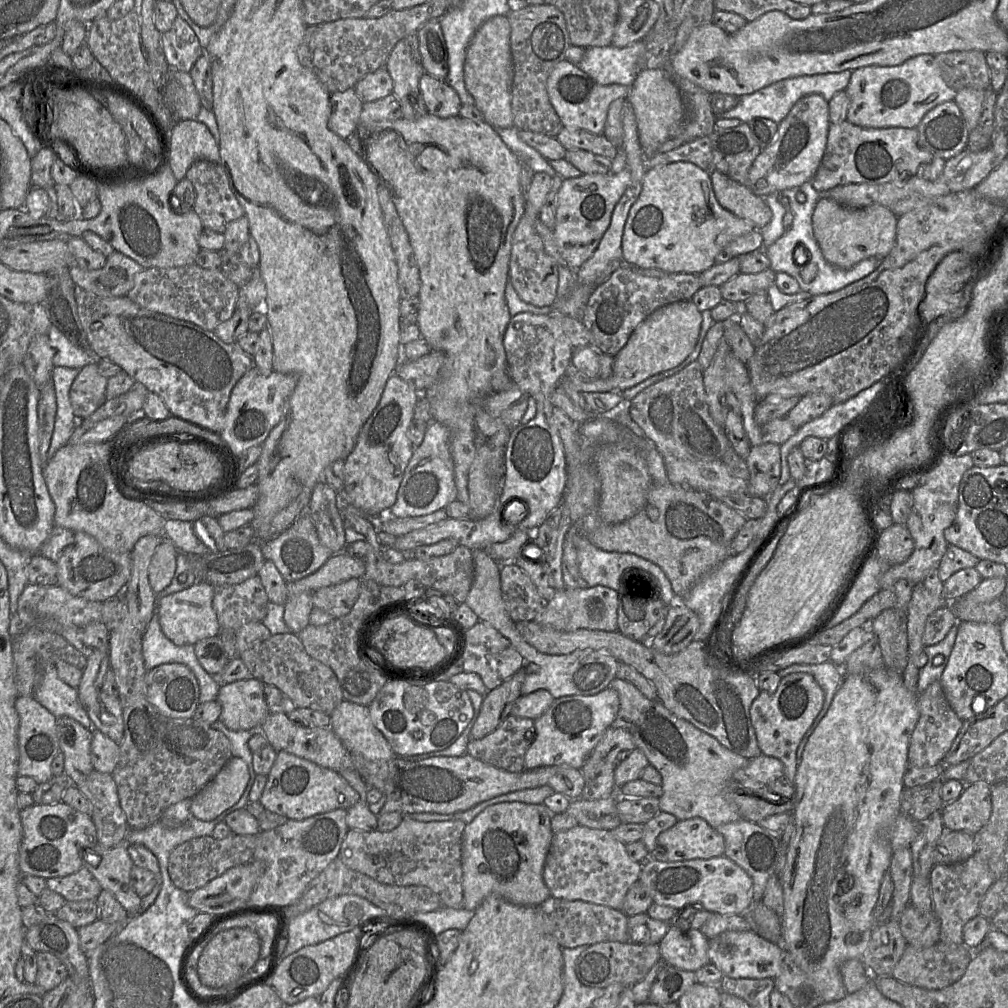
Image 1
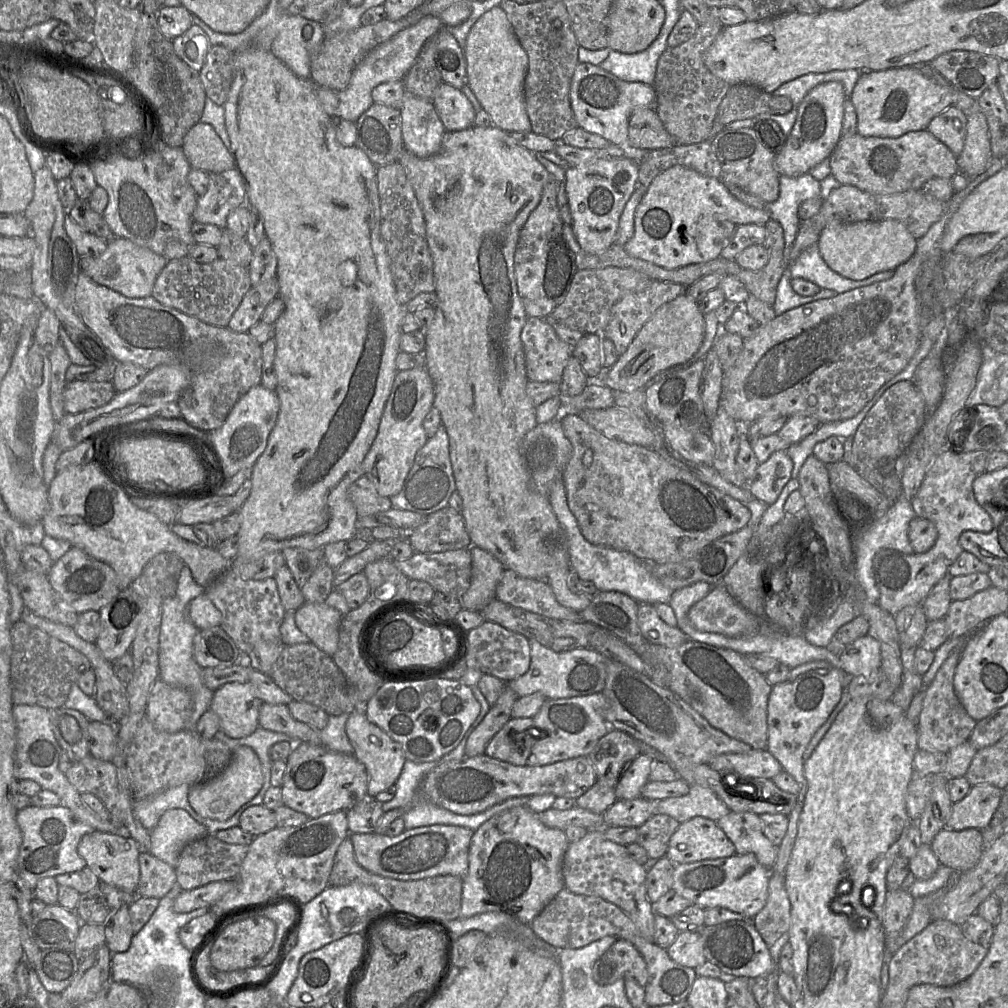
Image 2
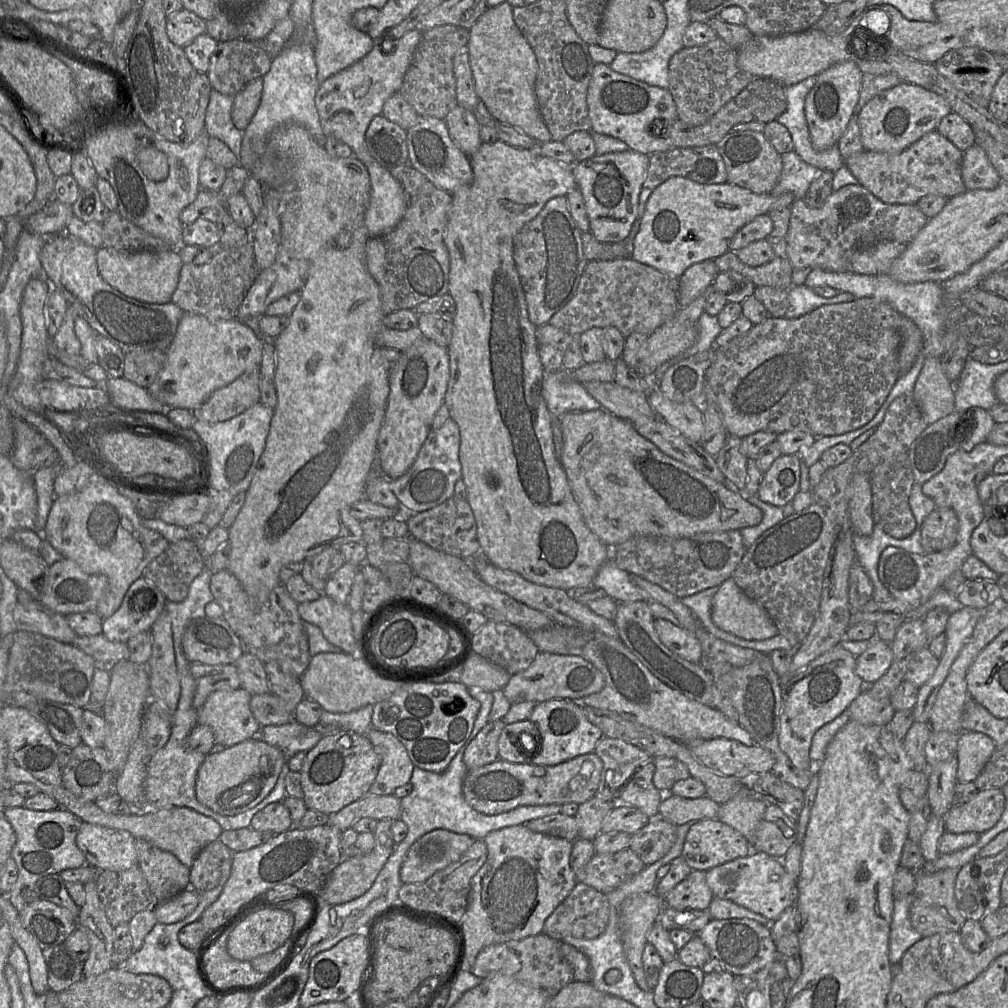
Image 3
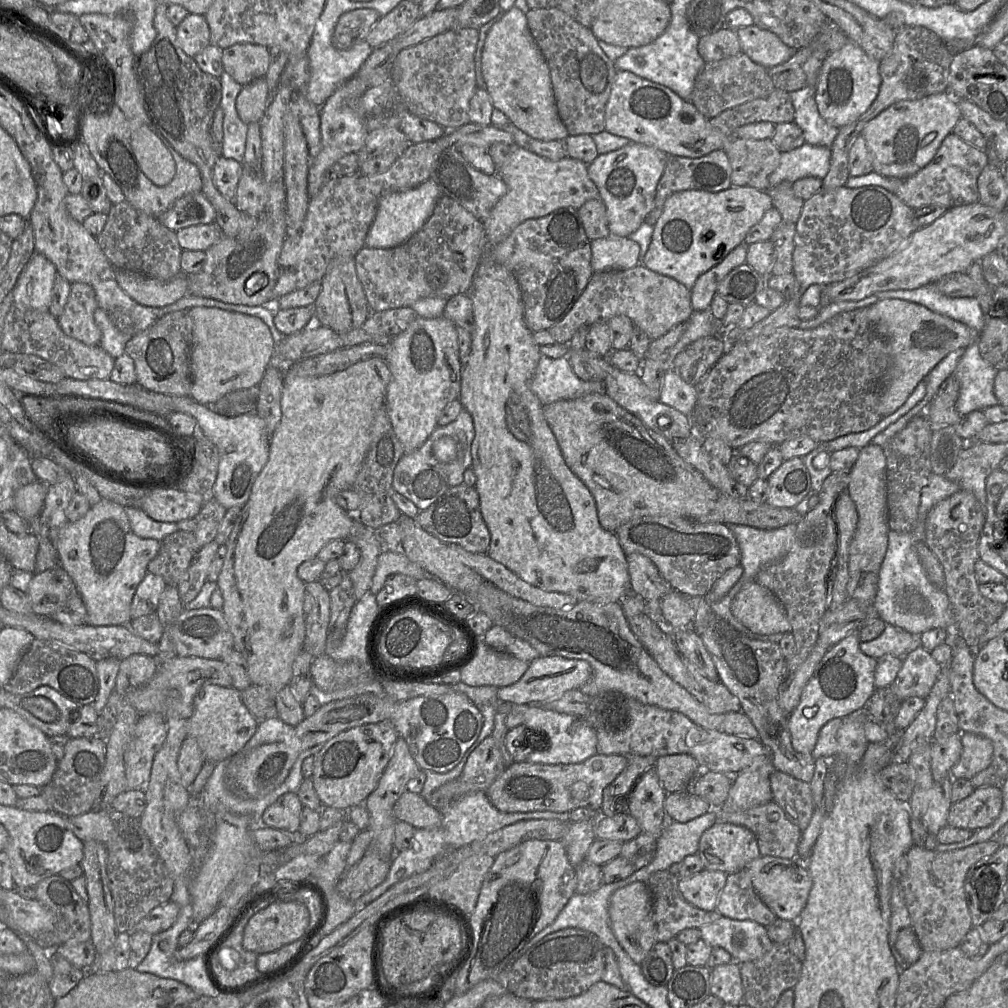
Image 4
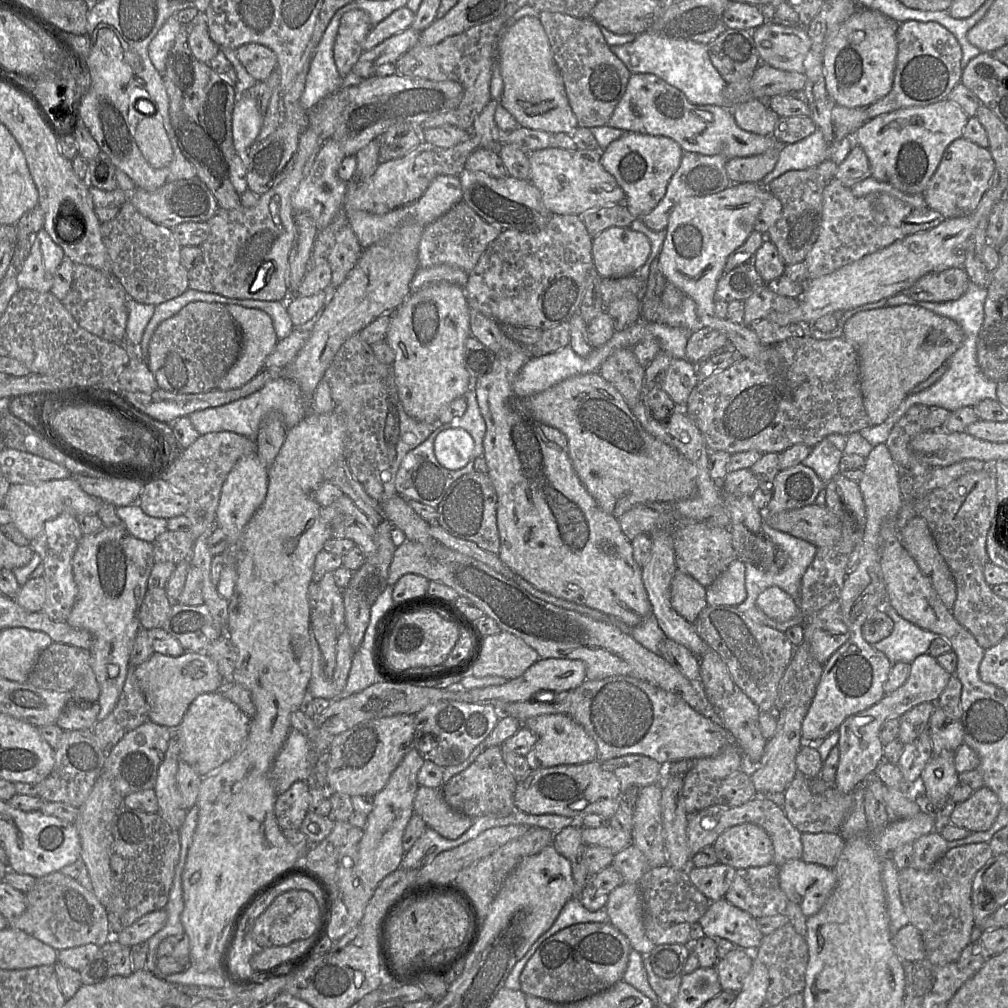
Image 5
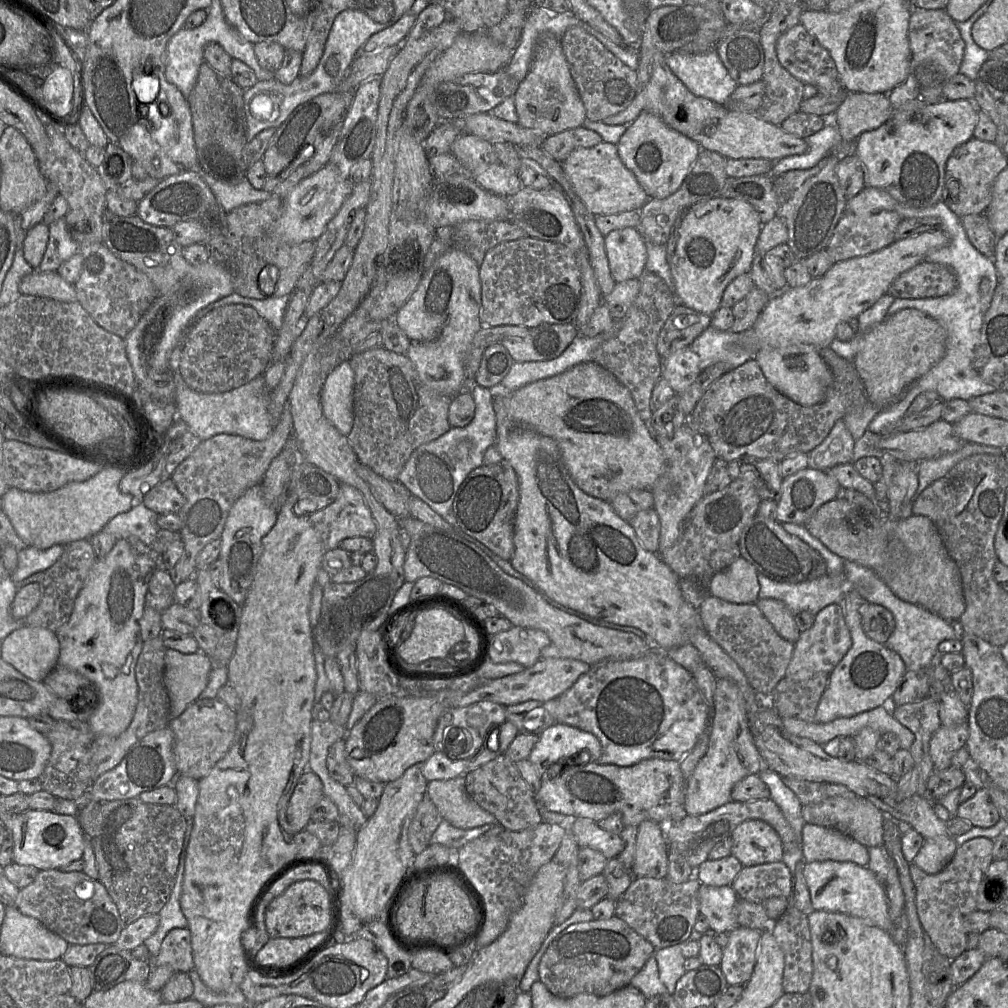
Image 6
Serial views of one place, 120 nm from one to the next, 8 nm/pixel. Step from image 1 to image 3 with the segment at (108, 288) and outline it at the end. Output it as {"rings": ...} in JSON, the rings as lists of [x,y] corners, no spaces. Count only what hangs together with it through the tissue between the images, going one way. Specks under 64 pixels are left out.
{"rings":[[[101,247],[97,249],[96,257],[99,273],[109,285],[127,297],[151,304],[171,302],[184,264],[178,250],[131,252]]]}

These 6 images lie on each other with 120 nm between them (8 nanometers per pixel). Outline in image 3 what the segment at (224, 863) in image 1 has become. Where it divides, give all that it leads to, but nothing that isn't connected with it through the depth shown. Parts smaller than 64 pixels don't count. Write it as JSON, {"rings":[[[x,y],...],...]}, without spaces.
{"rings":[[[213,841],[204,847],[190,867],[190,887],[197,892],[217,887],[221,876],[221,862],[228,855],[229,851],[221,842]]]}

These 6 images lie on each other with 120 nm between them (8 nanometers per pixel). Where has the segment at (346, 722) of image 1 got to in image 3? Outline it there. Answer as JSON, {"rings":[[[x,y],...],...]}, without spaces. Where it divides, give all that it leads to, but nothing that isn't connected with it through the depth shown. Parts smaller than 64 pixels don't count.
{"rings":[[[372,727],[365,735],[382,758],[369,793],[378,796],[393,795],[397,788],[410,782],[415,765],[405,746],[391,733]]]}

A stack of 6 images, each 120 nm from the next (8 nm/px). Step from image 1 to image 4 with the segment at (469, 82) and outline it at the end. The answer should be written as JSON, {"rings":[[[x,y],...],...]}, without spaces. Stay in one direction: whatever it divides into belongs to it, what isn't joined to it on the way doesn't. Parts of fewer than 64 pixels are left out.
{"rings":[[[513,6],[504,12],[487,33],[481,55],[481,71],[493,107],[503,112],[532,138],[562,141],[569,133],[559,117],[550,70],[534,40],[526,14]]]}

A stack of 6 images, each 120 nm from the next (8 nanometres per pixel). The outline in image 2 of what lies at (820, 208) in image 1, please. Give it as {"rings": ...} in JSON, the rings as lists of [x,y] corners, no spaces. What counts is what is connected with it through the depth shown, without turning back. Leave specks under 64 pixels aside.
{"rings":[[[897,220],[832,221],[820,232],[818,248],[831,270],[851,280],[862,280],[879,272],[893,272],[916,252],[916,242],[906,226]]]}

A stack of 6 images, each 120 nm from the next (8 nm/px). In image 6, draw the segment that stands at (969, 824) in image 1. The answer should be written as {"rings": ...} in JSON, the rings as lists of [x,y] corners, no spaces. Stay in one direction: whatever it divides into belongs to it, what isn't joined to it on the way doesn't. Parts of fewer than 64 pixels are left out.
{"rings":[[[979,787],[971,798],[960,803],[956,817],[967,821],[972,827],[981,828],[993,827],[1001,819],[987,787]]]}

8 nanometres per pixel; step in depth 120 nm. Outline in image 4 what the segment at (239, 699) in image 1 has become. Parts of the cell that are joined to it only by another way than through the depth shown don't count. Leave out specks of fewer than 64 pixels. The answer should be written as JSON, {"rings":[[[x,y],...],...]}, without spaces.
{"rings":[[[204,685],[194,699],[194,711],[188,720],[188,736],[196,739],[205,761],[218,763],[240,752],[258,729],[259,721],[249,712],[241,698],[241,691],[233,687]]]}

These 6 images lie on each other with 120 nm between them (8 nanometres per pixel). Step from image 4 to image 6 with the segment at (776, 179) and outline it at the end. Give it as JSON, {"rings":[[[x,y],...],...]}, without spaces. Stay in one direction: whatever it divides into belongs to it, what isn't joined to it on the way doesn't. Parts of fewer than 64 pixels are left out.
{"rings":[[[834,115],[824,118],[826,125],[815,134],[804,138],[808,145],[807,151],[774,162],[769,173],[770,177],[776,178],[789,170],[812,168],[831,152],[836,153],[837,156],[841,153],[843,156],[855,154],[855,146],[851,143],[843,144],[839,129],[834,124]]]}

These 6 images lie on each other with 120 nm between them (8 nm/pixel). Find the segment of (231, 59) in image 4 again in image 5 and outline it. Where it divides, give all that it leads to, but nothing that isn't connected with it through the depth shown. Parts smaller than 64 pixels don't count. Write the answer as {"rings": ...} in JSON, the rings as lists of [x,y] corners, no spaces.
{"rings":[[[248,43],[236,49],[236,54],[247,70],[257,81],[265,81],[278,67],[275,53],[258,43]]]}

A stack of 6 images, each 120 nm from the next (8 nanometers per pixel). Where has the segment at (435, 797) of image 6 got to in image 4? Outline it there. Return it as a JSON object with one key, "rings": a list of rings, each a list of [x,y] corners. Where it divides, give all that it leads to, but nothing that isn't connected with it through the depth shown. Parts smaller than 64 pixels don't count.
{"rings":[[[404,792],[393,808],[397,821],[411,824],[416,829],[439,828],[442,815],[439,810],[431,806],[420,794]]]}

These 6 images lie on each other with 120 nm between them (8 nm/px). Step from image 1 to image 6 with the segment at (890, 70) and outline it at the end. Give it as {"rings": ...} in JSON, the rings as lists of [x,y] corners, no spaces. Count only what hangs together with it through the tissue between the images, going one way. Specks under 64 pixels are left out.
{"rings":[[[941,100],[927,104],[911,119],[890,119],[875,130],[861,133],[855,141],[855,154],[864,166],[865,185],[887,192],[905,206],[925,208],[940,202],[945,184],[946,162],[957,146],[973,138],[978,111],[973,100]]]}

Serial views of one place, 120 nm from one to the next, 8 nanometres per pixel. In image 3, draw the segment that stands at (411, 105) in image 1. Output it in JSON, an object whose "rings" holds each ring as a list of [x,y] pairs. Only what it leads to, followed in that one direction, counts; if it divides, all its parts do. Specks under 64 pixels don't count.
{"rings":[[[421,116],[416,125],[406,131],[409,164],[421,172],[436,187],[452,193],[461,185],[473,180],[469,157],[451,138],[444,120]]]}

